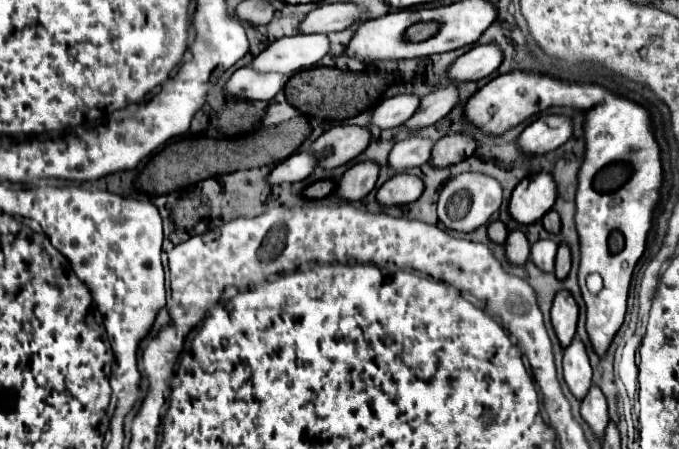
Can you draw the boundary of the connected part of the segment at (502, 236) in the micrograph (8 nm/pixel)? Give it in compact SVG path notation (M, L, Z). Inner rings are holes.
M500 221L490 223L488 225L488 237L490 237L492 243L502 245L506 241L506 227L504 227L504 223L500 223Z

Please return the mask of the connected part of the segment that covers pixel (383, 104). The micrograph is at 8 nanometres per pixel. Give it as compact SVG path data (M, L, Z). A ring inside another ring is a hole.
M396 95L392 99L384 99L380 101L374 111L372 111L372 125L380 127L380 129L392 129L402 125L404 121L408 121L408 117L412 113L416 113L420 105L420 99L416 95Z

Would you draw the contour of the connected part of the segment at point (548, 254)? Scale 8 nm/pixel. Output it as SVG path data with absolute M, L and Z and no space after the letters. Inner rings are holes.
M544 239L544 241L534 243L534 245L532 245L532 249L530 249L532 263L534 263L538 269L542 269L544 273L554 271L556 249L558 249L558 245L556 245L556 243L552 243L550 239Z

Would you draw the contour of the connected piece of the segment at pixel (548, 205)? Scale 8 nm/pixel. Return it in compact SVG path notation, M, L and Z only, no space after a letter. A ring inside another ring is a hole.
M548 173L528 175L512 193L508 211L518 223L534 223L552 209L556 201L556 183Z

